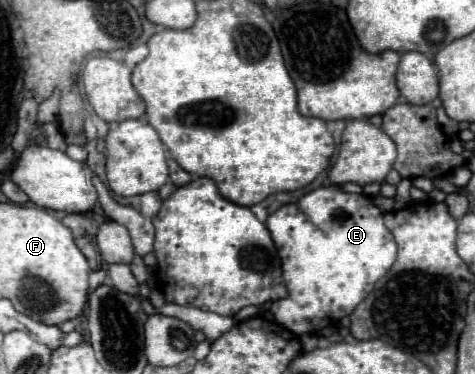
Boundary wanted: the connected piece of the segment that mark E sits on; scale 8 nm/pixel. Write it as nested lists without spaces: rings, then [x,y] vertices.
[[[322,186],[308,192],[304,198],[278,208],[266,220],[274,244],[282,260],[282,276],[288,288],[288,298],[276,300],[270,306],[274,320],[294,334],[316,334],[322,328],[336,324],[372,292],[374,284],[392,268],[396,260],[396,242],[382,220],[380,208],[364,194],[348,194],[336,186]]]

